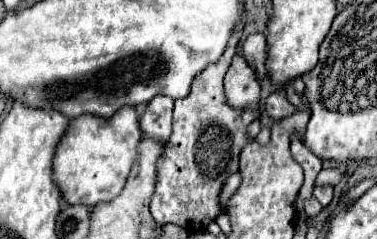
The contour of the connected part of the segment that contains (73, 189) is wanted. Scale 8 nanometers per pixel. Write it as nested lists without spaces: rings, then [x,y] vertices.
[[[131,106],[117,110],[111,118],[85,114],[71,120],[53,156],[53,182],[59,186],[67,204],[85,204],[93,208],[117,196],[125,186],[133,158],[137,158],[137,140],[141,140],[141,128],[137,112]]]

